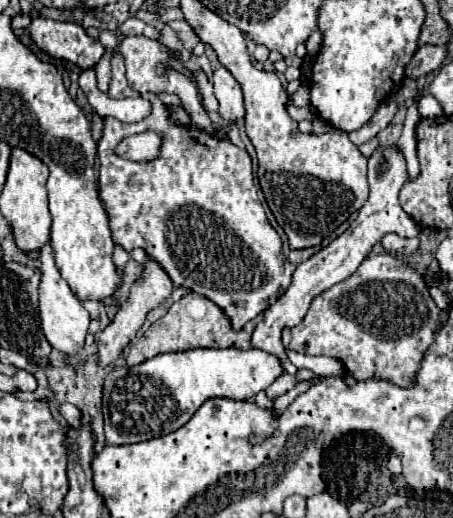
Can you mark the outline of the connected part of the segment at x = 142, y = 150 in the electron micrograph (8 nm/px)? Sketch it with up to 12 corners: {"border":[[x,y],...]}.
{"border":[[140,133],[118,143],[116,155],[132,161],[152,161],[162,139]]}

